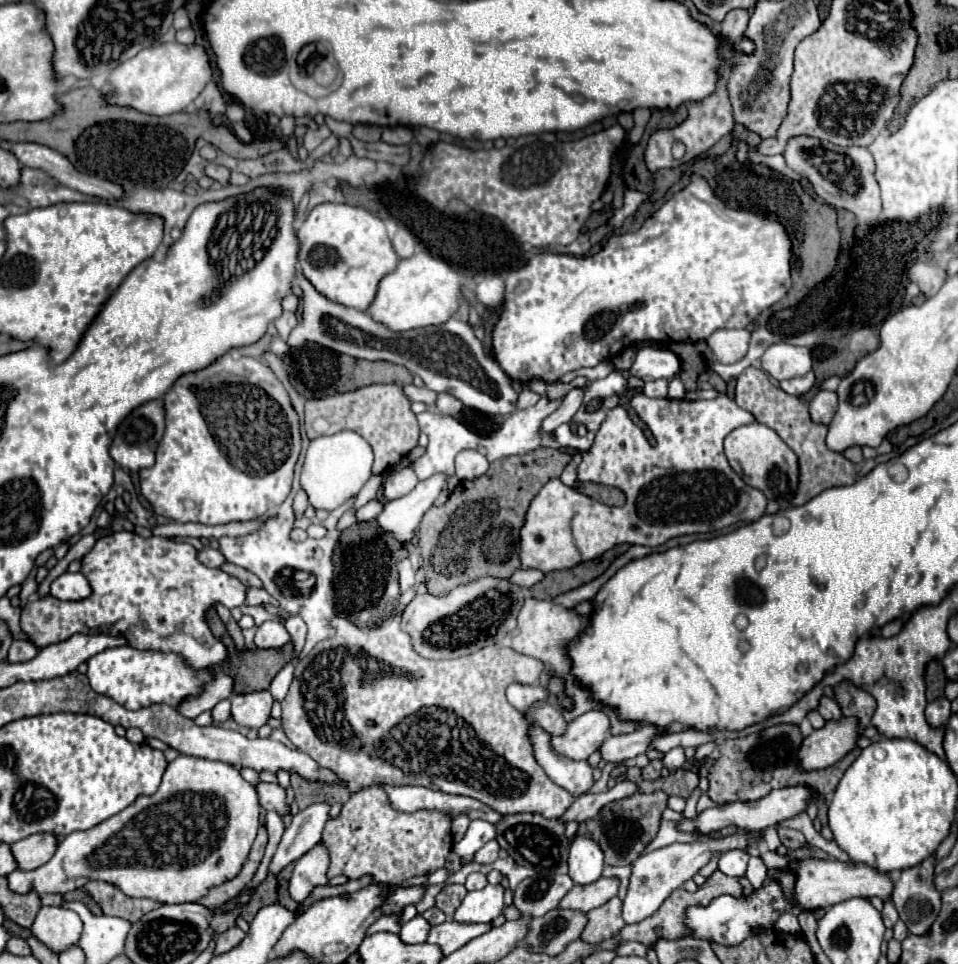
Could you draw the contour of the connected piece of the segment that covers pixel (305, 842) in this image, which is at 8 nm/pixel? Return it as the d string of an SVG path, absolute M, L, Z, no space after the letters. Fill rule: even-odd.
M317 802L303 810L299 810L289 828L285 828L285 834L279 842L279 848L271 860L269 872L279 874L287 864L299 860L303 854L307 854L315 844L321 842L323 826L329 818L329 804Z

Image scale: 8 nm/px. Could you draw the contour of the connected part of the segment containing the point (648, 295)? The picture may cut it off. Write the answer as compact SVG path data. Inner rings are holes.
M693 174L689 178L689 184L673 194L655 214L651 214L645 224L637 232L629 234L613 234L607 244L591 256L569 256L569 254L553 254L553 252L539 252L531 256L521 268L509 272L505 276L505 310L499 318L499 322L493 328L493 352L495 360L501 364L501 368L519 382L529 382L533 378L543 382L553 382L561 378L567 372L585 368L585 366L597 366L603 360L611 360L615 354L619 354L623 348L635 344L635 342L647 342L647 340L671 340L671 342L701 342L707 340L715 330L719 328L747 328L763 310L779 302L789 286L791 286L791 258L793 258L793 242L785 230L783 224L777 220L771 220L765 214L751 212L751 210L733 210L725 204L725 212L719 212L713 204L723 204L711 190L709 182L703 176Z

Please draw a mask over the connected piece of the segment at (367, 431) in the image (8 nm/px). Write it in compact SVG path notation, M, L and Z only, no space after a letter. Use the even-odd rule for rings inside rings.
M371 384L327 398L309 398L305 404L305 430L311 440L341 430L353 430L371 444L375 462L387 462L387 470L399 464L417 446L419 438L417 418L399 384Z

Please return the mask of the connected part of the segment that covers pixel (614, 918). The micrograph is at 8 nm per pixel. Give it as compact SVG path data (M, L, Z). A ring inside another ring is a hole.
M613 896L603 906L591 910L589 922L587 922L581 938L589 944L597 944L597 942L617 934L625 926L625 922L621 918L621 904L623 902L619 900L619 896Z

